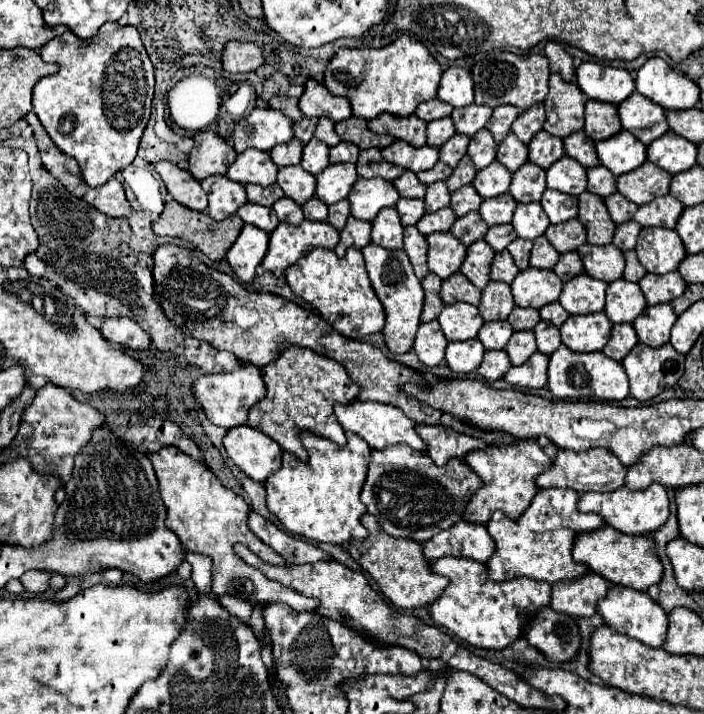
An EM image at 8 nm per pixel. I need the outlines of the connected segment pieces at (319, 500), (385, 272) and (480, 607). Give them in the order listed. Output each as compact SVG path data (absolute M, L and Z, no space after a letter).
M303 431L299 437L309 453L309 459L303 463L299 457L283 453L281 467L265 479L267 507L289 533L301 535L313 543L323 541L337 545L343 545L351 539L365 539L367 529L361 525L359 517L367 509L361 503L359 493L365 479L371 447L351 431L345 435L347 445L339 447L329 439L317 437L311 431Z
M369 243L363 249L363 257L367 263L365 267L369 273L371 285L387 313L387 323L383 327L385 343L391 353L407 353L413 347L413 339L415 339L415 333L419 327L419 315L423 309L421 281L415 277L405 251L391 251L391 249L383 249L375 243Z
M441 557L433 561L433 573L447 575L449 585L431 603L431 619L437 625L447 627L459 639L473 647L483 649L505 649L521 635L523 619L533 615L541 605L549 603L551 585L533 581L527 577L495 583L489 579L487 569L479 561L465 557Z

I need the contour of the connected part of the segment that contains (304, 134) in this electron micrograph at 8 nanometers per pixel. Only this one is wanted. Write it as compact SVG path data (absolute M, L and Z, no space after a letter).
M303 117L301 121L297 121L297 123L293 125L293 129L295 129L295 137L301 139L303 143L307 143L307 141L313 137L313 133L315 133L315 125L317 125L317 121L319 121L319 119L313 119L313 117Z

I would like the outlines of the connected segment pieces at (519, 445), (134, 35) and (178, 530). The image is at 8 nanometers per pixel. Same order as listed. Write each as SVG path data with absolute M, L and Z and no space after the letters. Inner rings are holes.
M521 439L505 447L487 445L485 449L467 453L465 463L471 467L471 471L475 471L481 477L483 485L469 499L463 511L463 519L481 525L489 521L493 511L503 511L509 519L517 519L529 507L533 495L537 493L535 477L551 467L551 459L543 453L537 439Z
M105 23L101 25L99 33L89 41L79 39L71 31L65 31L63 35L51 39L45 47L41 47L39 53L41 59L55 61L59 65L59 73L41 79L33 87L33 111L37 113L53 143L65 155L77 159L83 179L89 187L107 183L117 171L133 163L141 135L151 115L155 77L139 31L133 25L123 27L119 23Z
M163 447L157 453L147 453L147 457L151 459L155 475L159 479L159 491L167 507L167 519L165 519L167 527L179 537L185 551L209 555L213 559L213 593L215 595L231 593L231 595L251 601L253 605L281 601L293 607L295 611L317 609L317 599L309 599L297 593L295 589L283 587L281 583L267 579L261 571L249 567L233 553L233 545L243 543L263 561L285 565L285 561L271 547L267 547L261 539L257 539L247 527L249 505L245 503L241 495L223 487L223 483L203 463L197 463L189 455L183 455L177 447ZM165 479L175 479L175 483L173 481L167 483Z

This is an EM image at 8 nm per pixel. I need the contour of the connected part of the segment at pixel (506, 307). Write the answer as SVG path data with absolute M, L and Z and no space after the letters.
M491 281L483 289L483 297L479 303L479 313L485 321L499 321L507 319L509 313L513 311L515 301L511 297L511 287L507 283Z

